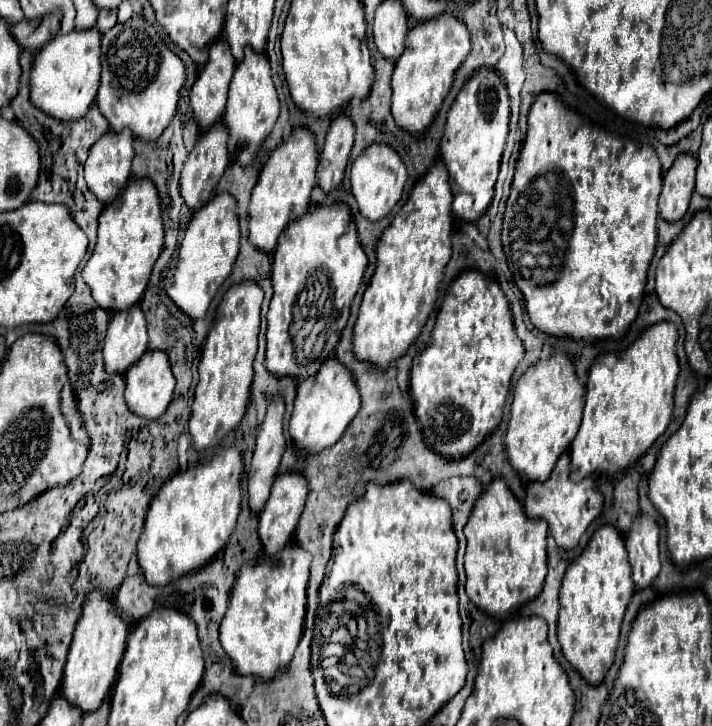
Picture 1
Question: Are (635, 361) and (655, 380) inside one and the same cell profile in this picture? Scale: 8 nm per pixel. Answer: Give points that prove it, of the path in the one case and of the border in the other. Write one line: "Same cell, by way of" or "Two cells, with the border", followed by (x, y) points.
Same cell, by way of (652, 373)

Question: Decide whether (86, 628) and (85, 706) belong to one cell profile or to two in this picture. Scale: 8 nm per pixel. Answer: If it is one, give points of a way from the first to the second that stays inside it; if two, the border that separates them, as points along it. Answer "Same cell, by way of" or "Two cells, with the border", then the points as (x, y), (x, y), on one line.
Same cell, by way of (90, 674)

